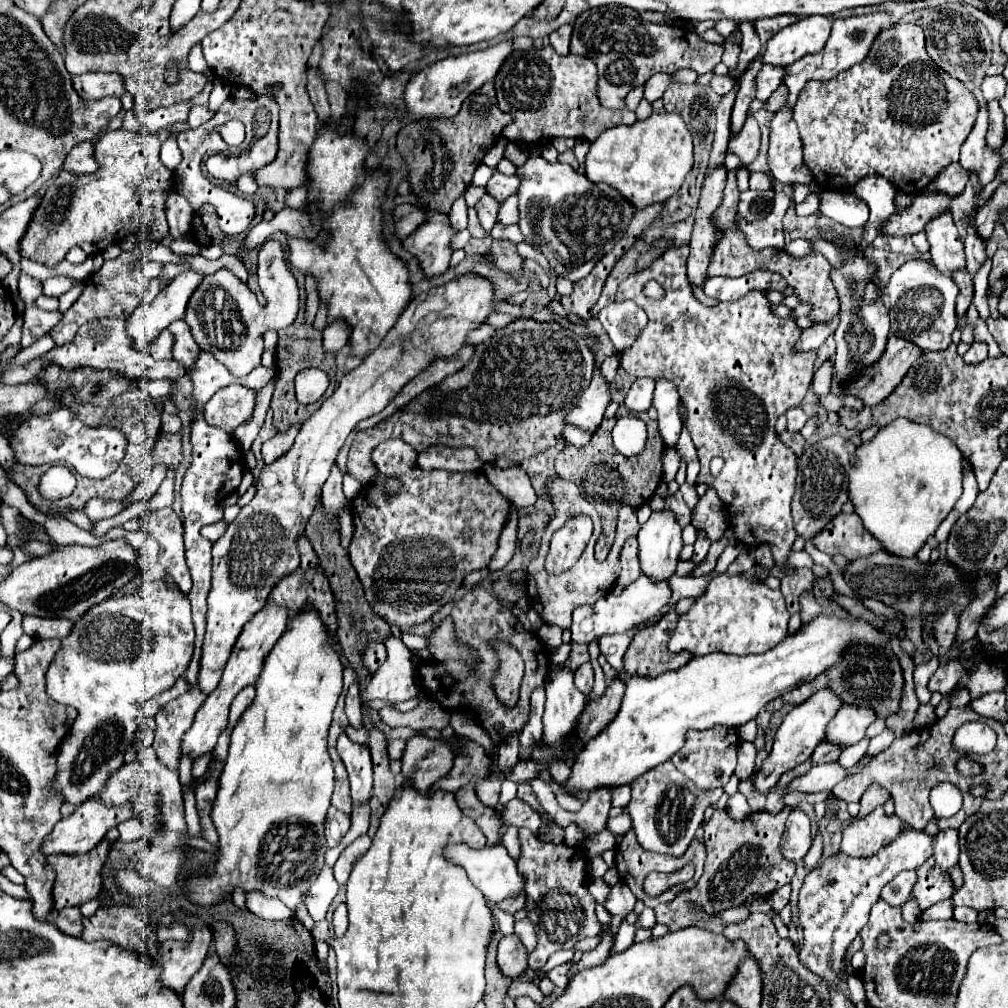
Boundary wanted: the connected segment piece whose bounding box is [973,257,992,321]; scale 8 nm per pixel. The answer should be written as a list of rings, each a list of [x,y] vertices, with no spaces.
[[[987,258],[984,266],[974,276],[974,298],[973,302],[979,312],[981,319],[986,321],[990,317],[990,309],[987,303],[988,274],[991,270],[992,260]]]

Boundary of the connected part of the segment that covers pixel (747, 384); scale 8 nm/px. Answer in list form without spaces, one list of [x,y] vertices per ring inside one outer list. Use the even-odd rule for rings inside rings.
[[[682,244],[682,246],[678,246],[678,248],[672,248],[672,250],[666,250],[666,254],[662,254],[662,258],[654,260],[654,266],[650,266],[650,270],[646,270],[646,274],[630,274],[630,276],[618,286],[616,300],[620,300],[620,302],[622,302],[622,300],[634,300],[634,302],[638,302],[638,304],[646,310],[646,314],[648,314],[648,326],[646,326],[646,330],[642,330],[642,334],[638,336],[638,342],[634,342],[634,346],[632,346],[630,350],[626,350],[626,354],[622,354],[622,368],[624,368],[628,374],[632,374],[632,376],[666,378],[666,380],[672,380],[672,382],[678,386],[680,398],[682,398],[682,402],[686,404],[686,428],[688,428],[688,432],[692,434],[692,442],[694,442],[694,446],[696,446],[696,450],[698,450],[698,458],[700,458],[700,464],[702,464],[702,470],[700,470],[700,474],[698,474],[696,486],[698,486],[698,484],[706,484],[708,488],[714,488],[714,490],[716,490],[716,494],[720,496],[720,500],[724,502],[724,506],[726,506],[726,510],[728,510],[730,528],[732,528],[732,532],[734,532],[734,536],[736,536],[738,542],[742,542],[742,544],[746,544],[746,546],[760,546],[760,544],[768,544],[768,546],[770,546],[774,564],[776,564],[780,570],[784,570],[780,590],[782,590],[782,594],[784,594],[784,598],[786,598],[788,612],[790,612],[790,614],[796,614],[796,612],[800,610],[800,608],[798,608],[798,596],[800,596],[802,592],[810,592],[810,590],[816,586],[816,580],[818,580],[818,578],[814,576],[814,572],[812,572],[810,568],[792,568],[792,566],[788,564],[788,556],[790,556],[790,552],[792,552],[792,544],[794,544],[794,540],[796,540],[796,536],[798,536],[796,530],[794,530],[794,524],[792,524],[792,514],[790,514],[790,500],[792,500],[792,496],[794,496],[796,474],[798,474],[798,458],[796,458],[796,454],[794,454],[790,448],[786,448],[786,446],[778,440],[778,434],[776,434],[776,430],[774,430],[774,422],[776,422],[776,418],[778,418],[780,414],[784,414],[784,412],[786,412],[788,408],[792,408],[792,406],[798,406],[800,400],[804,398],[806,390],[808,390],[810,384],[812,384],[812,374],[814,374],[814,364],[816,364],[816,352],[810,352],[810,354],[790,354],[790,348],[792,348],[794,342],[798,340],[798,332],[800,332],[800,330],[796,328],[794,320],[774,316],[772,310],[770,310],[770,302],[766,300],[766,296],[764,296],[762,292],[750,292],[746,298],[740,298],[738,302],[728,302],[728,304],[720,302],[720,304],[714,306],[714,308],[708,308],[708,306],[704,306],[702,302],[698,302],[698,300],[694,298],[692,286],[690,286],[690,282],[688,282],[688,278],[686,278],[686,258],[688,258],[688,252],[690,252],[690,248],[688,248],[686,244]],[[648,280],[656,280],[656,282],[664,288],[664,296],[662,296],[660,300],[650,300],[650,298],[644,296],[642,288],[646,286]],[[716,456],[724,458],[724,466],[722,466],[722,470],[720,470],[718,476],[712,476],[712,474],[710,474],[710,460],[716,458]]]

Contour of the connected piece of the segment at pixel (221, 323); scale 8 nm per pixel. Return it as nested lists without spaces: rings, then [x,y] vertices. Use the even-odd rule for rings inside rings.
[[[218,270],[212,276],[204,276],[204,280],[200,282],[200,286],[196,288],[196,292],[190,296],[188,306],[186,306],[186,314],[184,314],[184,322],[190,326],[192,338],[196,340],[196,344],[200,346],[200,350],[210,352],[218,362],[222,362],[234,376],[238,376],[240,372],[250,374],[256,366],[260,366],[260,358],[264,352],[264,340],[262,334],[266,330],[278,330],[278,328],[286,328],[296,320],[300,308],[300,298],[298,298],[298,284],[296,278],[294,282],[286,282],[286,296],[272,300],[266,306],[260,306],[258,300],[254,298],[254,292],[248,290],[248,286],[244,282],[238,282],[238,278],[228,272],[228,270]]]

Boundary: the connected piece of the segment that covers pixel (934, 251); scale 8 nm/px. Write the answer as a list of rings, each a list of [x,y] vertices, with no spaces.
[[[946,210],[940,216],[936,216],[930,222],[926,222],[924,232],[926,232],[928,242],[930,242],[932,264],[940,272],[966,270],[964,244],[960,240],[960,234],[956,230],[956,224],[952,220],[950,210]]]

